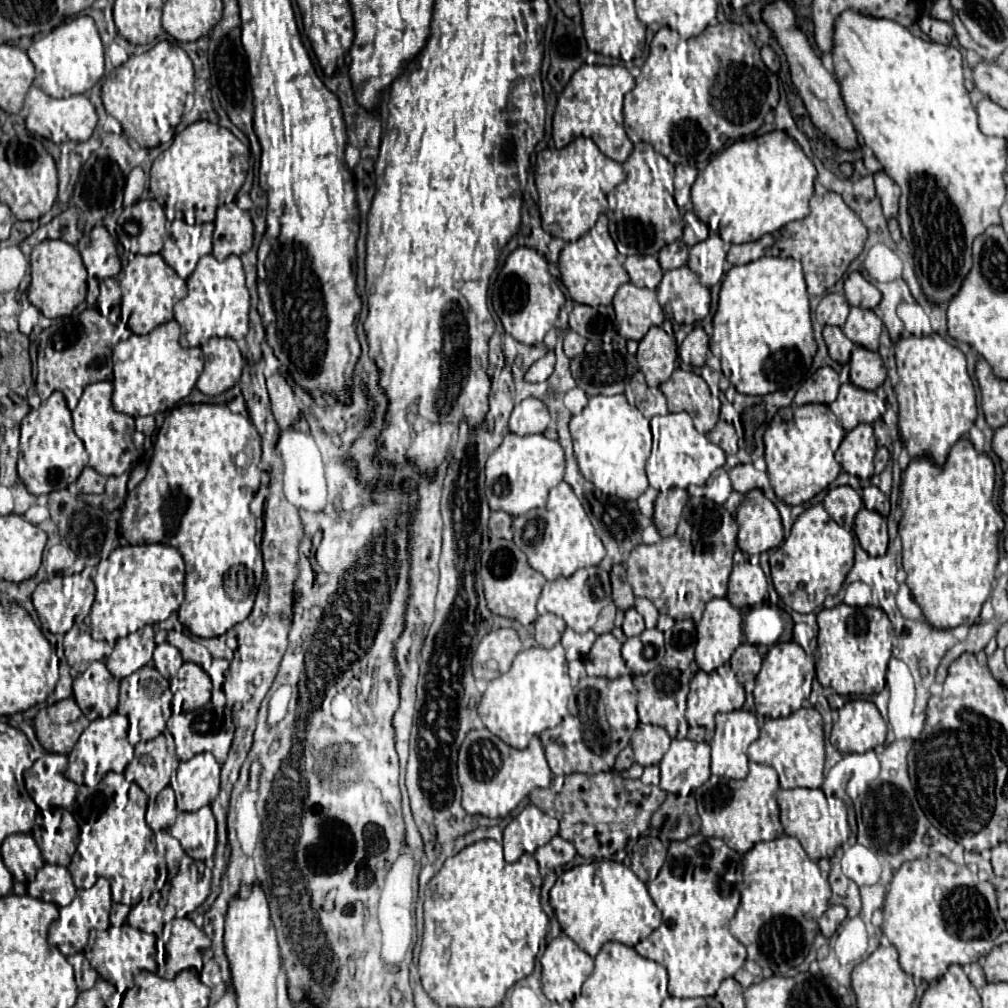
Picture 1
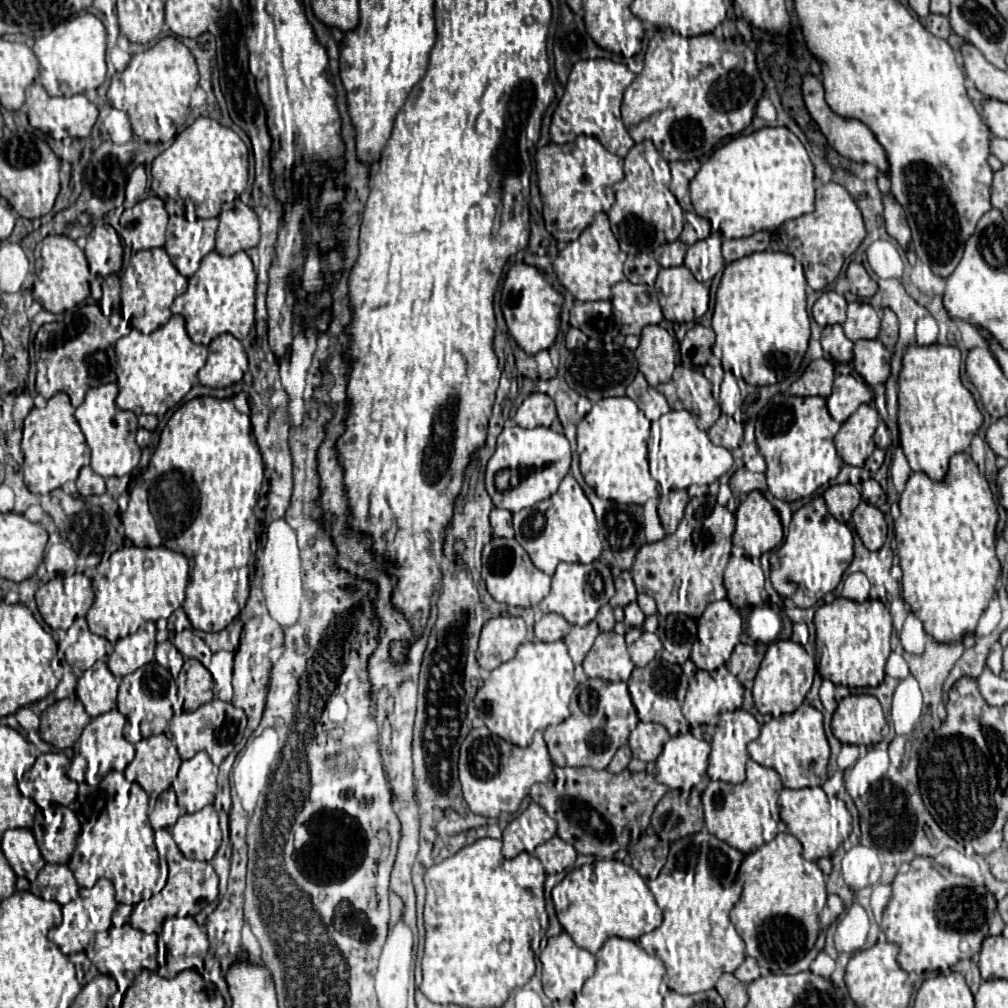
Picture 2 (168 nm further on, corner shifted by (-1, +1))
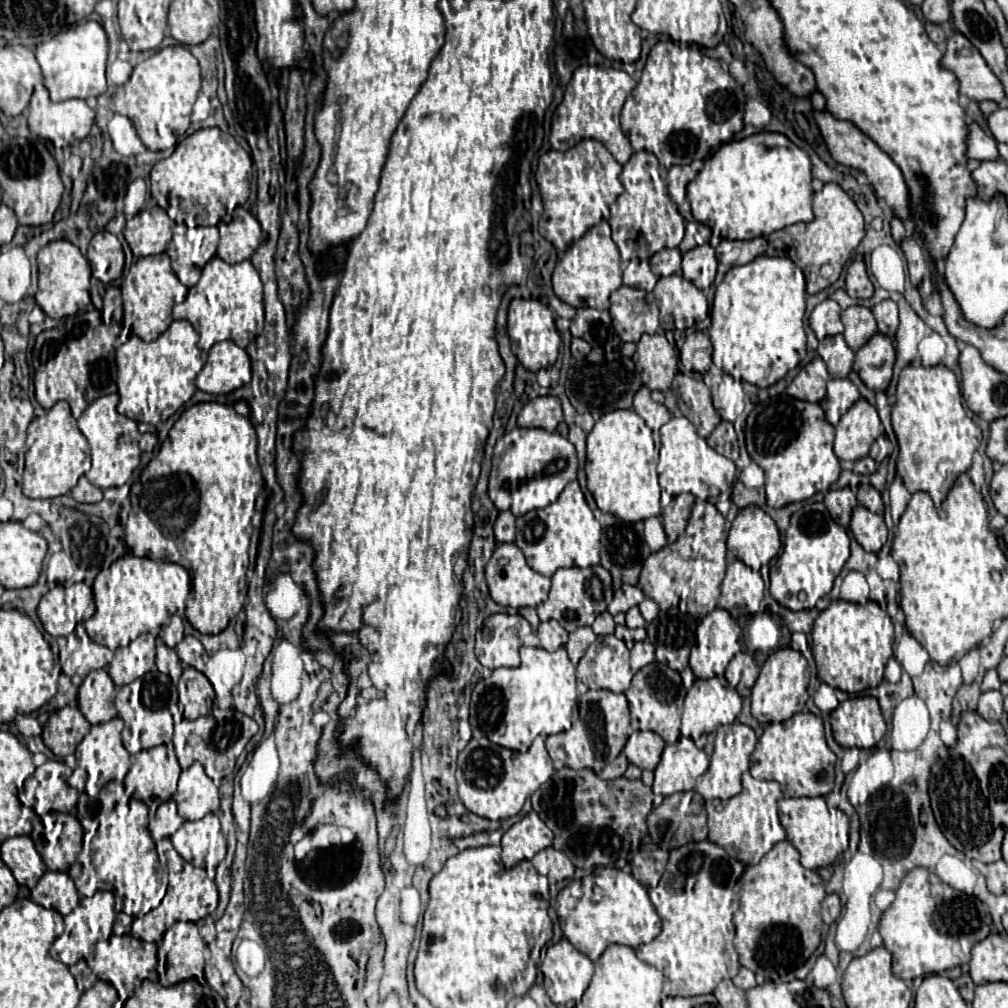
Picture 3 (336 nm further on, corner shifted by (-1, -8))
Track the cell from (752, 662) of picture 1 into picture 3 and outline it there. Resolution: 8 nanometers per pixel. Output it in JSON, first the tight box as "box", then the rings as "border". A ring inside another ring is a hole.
{"box":[724,653,760,695],"border":[[[738,653],[730,665],[727,666],[724,676],[731,687],[738,689],[738,693],[750,695],[752,685],[756,683],[756,677],[760,673],[760,667],[748,653]]]}

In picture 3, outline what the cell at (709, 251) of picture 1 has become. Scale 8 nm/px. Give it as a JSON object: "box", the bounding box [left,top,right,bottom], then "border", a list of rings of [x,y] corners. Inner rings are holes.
{"box":[682,243,716,289],"border":[[[708,243],[690,249],[682,257],[682,275],[688,281],[692,281],[698,289],[708,289],[712,285],[716,277],[716,267],[716,253]]]}

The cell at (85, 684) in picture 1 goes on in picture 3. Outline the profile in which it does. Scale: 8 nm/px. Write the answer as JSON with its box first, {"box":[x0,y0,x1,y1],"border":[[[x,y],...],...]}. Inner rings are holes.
{"box":[78,669,116,723],"border":[[[96,669],[86,675],[78,693],[78,707],[90,723],[102,723],[116,717],[116,687],[106,669]]]}

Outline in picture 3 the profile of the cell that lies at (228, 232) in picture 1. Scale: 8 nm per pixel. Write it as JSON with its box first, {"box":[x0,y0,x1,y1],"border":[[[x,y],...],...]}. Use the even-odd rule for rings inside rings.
{"box":[218,207,262,263],"border":[[[236,207],[218,223],[220,245],[218,257],[226,263],[240,263],[250,259],[262,239],[262,229],[256,217],[244,207]]]}

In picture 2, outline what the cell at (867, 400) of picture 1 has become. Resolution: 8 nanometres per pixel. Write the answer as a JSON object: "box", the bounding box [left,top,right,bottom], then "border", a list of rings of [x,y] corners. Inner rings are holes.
{"box":[826,374,872,422],"border":[[[840,374],[834,380],[832,394],[830,398],[826,398],[826,404],[830,416],[836,422],[844,422],[856,412],[860,404],[866,404],[870,400],[872,400],[872,392],[864,382],[856,380],[850,374]]]}

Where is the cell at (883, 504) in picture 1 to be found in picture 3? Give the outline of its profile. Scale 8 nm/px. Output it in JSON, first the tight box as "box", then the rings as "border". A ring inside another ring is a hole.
{"box":[858,485,882,511],"border":[[[866,485],[858,493],[858,503],[864,505],[866,509],[870,509],[870,511],[878,511],[880,505],[882,505],[882,499],[880,499],[880,493],[872,485]]]}

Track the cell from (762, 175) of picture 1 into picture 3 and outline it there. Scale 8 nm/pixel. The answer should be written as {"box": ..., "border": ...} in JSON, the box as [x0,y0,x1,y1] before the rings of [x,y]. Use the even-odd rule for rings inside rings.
{"box":[688,133,812,246],"border":[[[754,133],[742,141],[724,143],[688,185],[688,201],[696,221],[711,227],[711,246],[722,239],[768,237],[788,225],[812,221],[810,157],[780,133]]]}

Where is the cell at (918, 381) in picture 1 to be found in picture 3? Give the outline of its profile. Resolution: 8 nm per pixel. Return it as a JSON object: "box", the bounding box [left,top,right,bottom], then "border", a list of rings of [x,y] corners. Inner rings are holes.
{"box":[892,365,982,505],"border":[[[946,365],[904,367],[898,379],[892,427],[900,447],[896,471],[904,485],[910,493],[926,491],[934,505],[940,505],[954,479],[972,465],[972,455],[982,441],[980,427],[962,407],[962,393],[954,371]]]}

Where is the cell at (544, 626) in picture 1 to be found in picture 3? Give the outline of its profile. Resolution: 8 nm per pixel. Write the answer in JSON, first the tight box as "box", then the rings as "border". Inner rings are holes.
{"box":[538,619,568,651],"border":[[[550,619],[546,623],[540,623],[540,627],[538,627],[538,639],[540,639],[540,647],[542,649],[556,651],[558,647],[566,645],[568,633],[566,633],[566,629],[558,621]]]}

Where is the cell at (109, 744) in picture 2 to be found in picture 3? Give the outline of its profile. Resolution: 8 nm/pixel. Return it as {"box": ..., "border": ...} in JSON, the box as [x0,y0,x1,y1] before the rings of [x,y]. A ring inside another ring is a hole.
{"box":[76,717,130,797],"border":[[[114,717],[114,719],[106,721],[106,723],[92,725],[92,729],[88,731],[88,735],[82,739],[82,743],[76,749],[76,761],[78,761],[78,765],[88,771],[86,793],[92,795],[92,797],[96,793],[100,793],[100,789],[108,781],[122,781],[124,775],[130,769],[130,753],[124,749],[122,737],[120,737],[122,727],[124,727],[124,721],[120,717]]]}

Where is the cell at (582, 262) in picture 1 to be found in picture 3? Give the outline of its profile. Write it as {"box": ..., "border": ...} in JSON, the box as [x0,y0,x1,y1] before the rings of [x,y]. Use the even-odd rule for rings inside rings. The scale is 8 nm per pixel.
{"box":[552,221,622,309],"border":[[[600,221],[598,225],[588,229],[588,233],[564,253],[564,257],[558,261],[552,273],[552,285],[554,285],[554,293],[564,303],[576,309],[610,307],[610,293],[622,287],[622,269],[620,269],[620,253],[610,237],[610,225],[606,221]]]}

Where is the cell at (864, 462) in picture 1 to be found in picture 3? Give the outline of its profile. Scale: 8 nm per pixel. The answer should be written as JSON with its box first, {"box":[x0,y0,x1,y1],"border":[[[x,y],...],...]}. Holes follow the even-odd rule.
{"box":[834,399,880,461],"border":[[[860,399],[836,427],[834,439],[834,453],[838,459],[844,461],[860,461],[868,455],[872,443],[878,439],[880,418],[877,409],[874,409],[866,399]]]}

